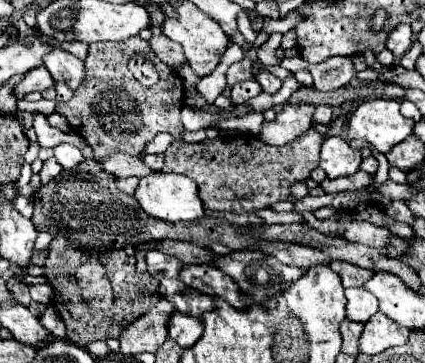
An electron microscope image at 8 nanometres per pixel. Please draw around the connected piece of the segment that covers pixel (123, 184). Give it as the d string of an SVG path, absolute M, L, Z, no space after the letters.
M116 177L116 185L120 191L128 193L128 195L134 195L136 187L138 187L138 179L134 177Z

